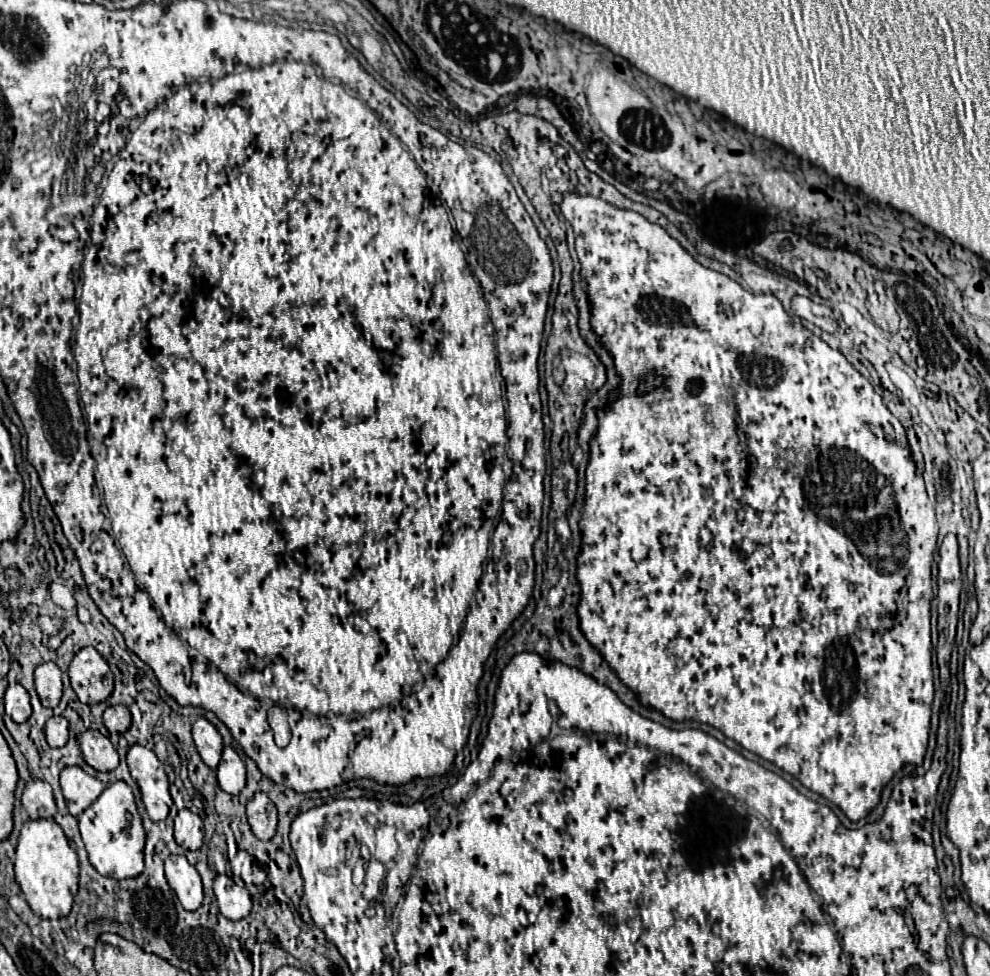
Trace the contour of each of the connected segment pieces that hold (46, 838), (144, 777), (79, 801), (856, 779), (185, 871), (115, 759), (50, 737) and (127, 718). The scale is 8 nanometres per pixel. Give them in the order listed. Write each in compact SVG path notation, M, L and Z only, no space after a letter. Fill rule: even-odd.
M29 820L23 824L17 856L15 856L15 880L25 894L31 910L41 918L61 918L69 914L73 898L77 894L77 870L79 860L75 850L69 846L61 826L51 820Z
M131 746L127 752L127 766L141 790L141 800L153 822L161 822L169 814L169 782L155 752L145 746Z
M67 766L61 772L61 792L67 800L71 816L83 814L105 790L105 784L97 778L85 774L79 766Z
M567 192L560 204L561 214L571 224L575 232L575 250L581 262L581 278L585 284L585 294L591 304L591 328L599 336L599 342L605 346L605 350L611 354L617 374L621 376L621 386L617 398L609 400L607 406L597 408L597 432L589 442L589 466L587 466L587 488L585 488L585 504L583 514L579 522L581 530L581 552L577 556L577 584L581 590L581 600L577 606L579 614L579 628L583 636L589 640L589 644L599 650L603 660L613 668L613 672L619 676L619 680L633 690L639 696L639 702L643 706L649 706L663 716L683 722L683 720L697 720L703 724L711 724L717 730L721 730L727 738L741 744L745 750L761 756L763 760L769 760L795 776L805 788L821 794L835 806L839 806L845 816L851 822L859 822L865 818L881 800L881 790L885 784L905 766L915 764L921 766L925 750L927 750L927 738L929 738L929 718L931 718L931 706L934 700L933 670L931 670L931 598L933 598L933 586L931 586L931 564L933 564L933 552L937 544L937 524L935 524L935 510L927 498L923 476L917 472L917 466L911 456L911 448L905 436L905 428L901 422L889 412L889 408L883 404L881 396L873 390L867 378L863 378L839 350L829 348L821 338L813 336L807 328L801 326L801 322L793 320L783 304L773 294L753 294L741 288L735 280L727 278L721 272L709 270L695 262L687 250L683 250L675 238L671 238L665 228L649 222L641 214L633 210L616 208L613 204L601 200L595 196L581 196L577 192ZM647 376L661 376L663 382L643 394L639 394L639 384Z
M169 856L165 860L165 878L169 886L175 890L185 910L193 912L201 906L203 902L201 878L195 866L191 866L185 856Z
M87 730L85 734L81 734L79 748L83 752L85 762L99 772L111 772L119 766L119 754L115 746L97 730Z
M53 716L45 724L45 736L51 748L61 748L67 744L67 720L63 716Z
M109 706L103 712L103 722L111 734L123 734L131 726L131 712L127 706Z

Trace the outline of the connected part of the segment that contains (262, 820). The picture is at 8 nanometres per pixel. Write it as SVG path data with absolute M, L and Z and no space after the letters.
M255 792L247 802L247 818L253 834L259 840L269 840L277 828L277 810L267 794Z

